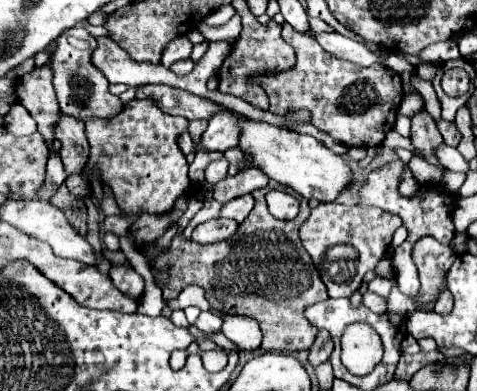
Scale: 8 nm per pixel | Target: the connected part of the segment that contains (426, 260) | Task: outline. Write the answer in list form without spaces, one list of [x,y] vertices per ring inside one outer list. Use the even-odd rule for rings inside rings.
[[[420,237],[414,243],[412,257],[420,271],[422,283],[416,307],[426,307],[426,311],[432,311],[432,305],[436,303],[440,289],[444,289],[442,277],[454,263],[456,253],[448,245],[438,243],[434,237]]]

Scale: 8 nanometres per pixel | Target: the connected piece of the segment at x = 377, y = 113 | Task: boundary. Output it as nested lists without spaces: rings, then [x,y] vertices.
[[[288,23],[282,25],[282,39],[298,53],[296,67],[280,73],[266,71],[248,77],[250,83],[262,85],[270,97],[270,111],[284,115],[288,111],[294,113],[294,109],[308,109],[312,125],[346,147],[378,147],[394,127],[398,105],[404,97],[400,75],[384,65],[360,67],[342,61],[326,53],[310,33],[298,33],[296,29],[290,29]]]

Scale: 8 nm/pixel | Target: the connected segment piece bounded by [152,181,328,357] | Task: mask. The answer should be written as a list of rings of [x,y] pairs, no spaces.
[[[270,181],[268,187],[252,193],[256,203],[246,221],[238,225],[240,239],[234,235],[234,239],[216,241],[216,245],[198,245],[178,233],[170,247],[152,259],[152,267],[160,273],[168,273],[168,281],[158,283],[164,299],[176,297],[188,285],[198,285],[206,291],[206,301],[212,309],[228,315],[246,315],[260,323],[264,335],[262,351],[292,353],[296,357],[302,351],[309,352],[318,335],[318,329],[306,321],[304,311],[310,305],[324,301],[328,291],[298,237],[298,225],[310,215],[308,199],[294,195],[300,201],[298,217],[280,221],[268,213],[264,201],[264,195],[270,189],[282,189],[282,185]]]

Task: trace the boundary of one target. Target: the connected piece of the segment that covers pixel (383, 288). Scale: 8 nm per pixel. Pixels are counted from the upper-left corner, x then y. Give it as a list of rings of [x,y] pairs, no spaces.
[[[376,277],[374,281],[370,281],[370,283],[368,283],[368,291],[372,291],[372,293],[376,293],[376,295],[386,297],[386,295],[390,295],[392,285],[394,285],[394,281],[390,281],[390,279],[382,279],[382,277]]]

